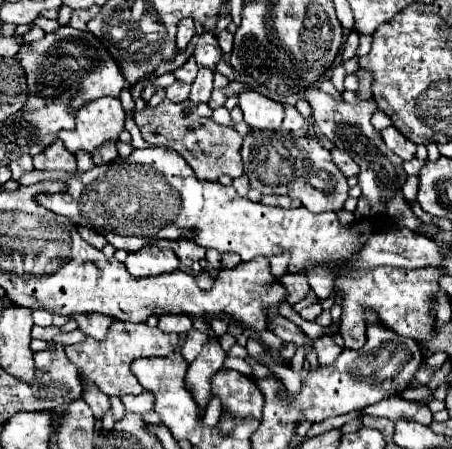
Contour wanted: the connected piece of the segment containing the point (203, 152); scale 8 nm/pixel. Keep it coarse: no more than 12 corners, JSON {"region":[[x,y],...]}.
{"region":[[191,100],[135,110],[145,142],[179,152],[199,180],[243,174],[243,136]]}

